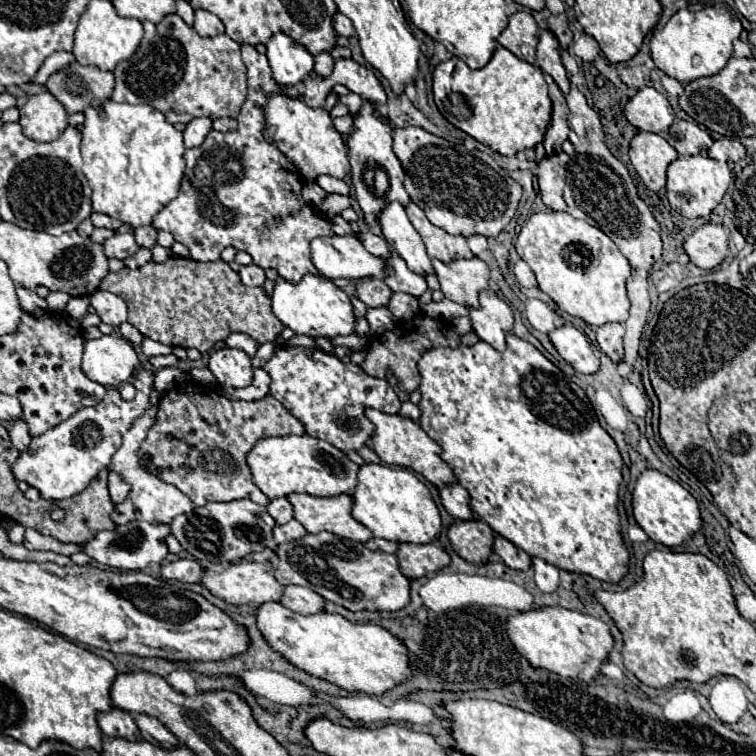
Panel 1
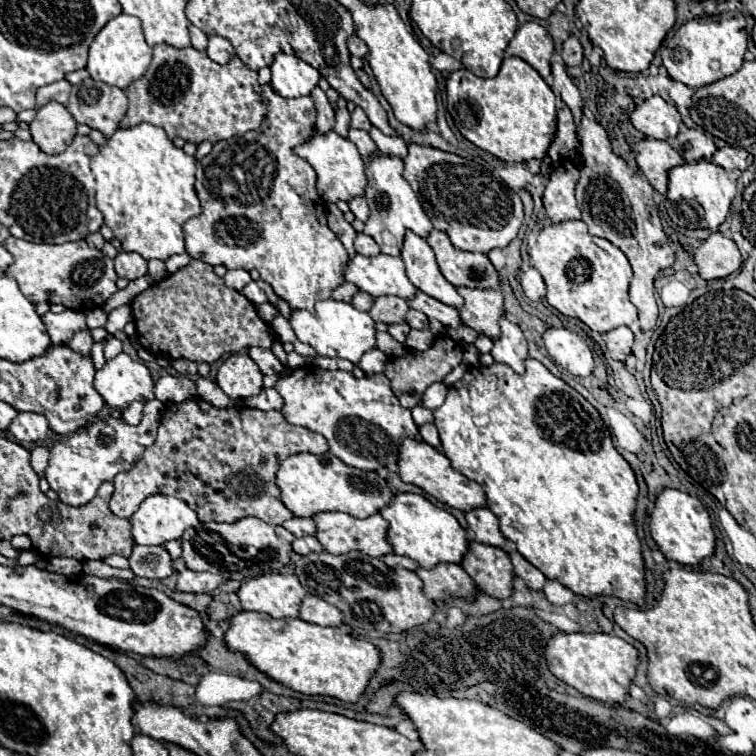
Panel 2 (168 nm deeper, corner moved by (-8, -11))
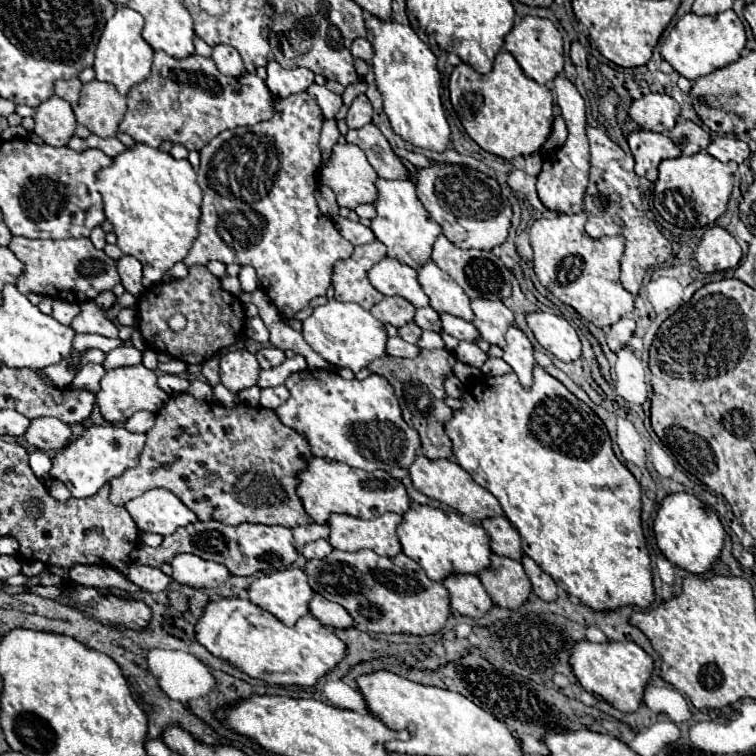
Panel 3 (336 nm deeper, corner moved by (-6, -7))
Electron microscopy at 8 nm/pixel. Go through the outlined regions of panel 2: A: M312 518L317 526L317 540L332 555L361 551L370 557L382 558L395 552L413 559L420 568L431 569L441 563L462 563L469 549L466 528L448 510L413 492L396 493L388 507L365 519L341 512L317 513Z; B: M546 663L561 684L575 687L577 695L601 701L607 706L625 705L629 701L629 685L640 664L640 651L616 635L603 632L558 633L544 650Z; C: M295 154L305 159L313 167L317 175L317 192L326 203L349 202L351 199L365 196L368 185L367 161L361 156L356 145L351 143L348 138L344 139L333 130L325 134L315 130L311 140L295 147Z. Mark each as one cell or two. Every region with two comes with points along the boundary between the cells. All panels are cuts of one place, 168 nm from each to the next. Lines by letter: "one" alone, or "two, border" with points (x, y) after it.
A: two, border (380, 513), (388, 524), (386, 538), (394, 551)
B: one
C: one

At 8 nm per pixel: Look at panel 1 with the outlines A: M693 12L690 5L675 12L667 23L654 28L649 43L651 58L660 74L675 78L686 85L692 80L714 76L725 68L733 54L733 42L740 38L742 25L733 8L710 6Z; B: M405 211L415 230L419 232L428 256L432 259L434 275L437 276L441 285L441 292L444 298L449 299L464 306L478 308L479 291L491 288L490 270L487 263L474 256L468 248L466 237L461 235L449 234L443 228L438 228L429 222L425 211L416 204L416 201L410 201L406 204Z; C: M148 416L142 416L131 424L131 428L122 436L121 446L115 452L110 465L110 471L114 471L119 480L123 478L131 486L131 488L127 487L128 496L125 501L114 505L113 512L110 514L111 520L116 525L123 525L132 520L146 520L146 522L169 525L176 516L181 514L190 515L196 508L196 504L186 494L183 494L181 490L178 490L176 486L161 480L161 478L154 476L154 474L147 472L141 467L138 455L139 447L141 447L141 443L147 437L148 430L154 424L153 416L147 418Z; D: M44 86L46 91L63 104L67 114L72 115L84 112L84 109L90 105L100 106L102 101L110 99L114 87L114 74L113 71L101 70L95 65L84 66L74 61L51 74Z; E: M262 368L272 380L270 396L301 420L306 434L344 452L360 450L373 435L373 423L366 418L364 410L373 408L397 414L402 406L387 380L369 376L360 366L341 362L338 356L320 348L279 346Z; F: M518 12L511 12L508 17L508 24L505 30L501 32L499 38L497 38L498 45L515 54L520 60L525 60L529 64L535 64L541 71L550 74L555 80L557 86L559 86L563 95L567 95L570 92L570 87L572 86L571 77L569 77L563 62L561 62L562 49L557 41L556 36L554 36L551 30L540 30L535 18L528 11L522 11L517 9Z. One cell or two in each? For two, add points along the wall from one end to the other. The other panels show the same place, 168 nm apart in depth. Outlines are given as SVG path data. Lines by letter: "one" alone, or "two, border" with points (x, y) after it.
A: one
B: two, border (474, 257), (454, 256), (447, 262), (436, 258), (432, 259)
C: one
D: one
E: one
F: two, border (541, 30), (535, 48), (535, 63)

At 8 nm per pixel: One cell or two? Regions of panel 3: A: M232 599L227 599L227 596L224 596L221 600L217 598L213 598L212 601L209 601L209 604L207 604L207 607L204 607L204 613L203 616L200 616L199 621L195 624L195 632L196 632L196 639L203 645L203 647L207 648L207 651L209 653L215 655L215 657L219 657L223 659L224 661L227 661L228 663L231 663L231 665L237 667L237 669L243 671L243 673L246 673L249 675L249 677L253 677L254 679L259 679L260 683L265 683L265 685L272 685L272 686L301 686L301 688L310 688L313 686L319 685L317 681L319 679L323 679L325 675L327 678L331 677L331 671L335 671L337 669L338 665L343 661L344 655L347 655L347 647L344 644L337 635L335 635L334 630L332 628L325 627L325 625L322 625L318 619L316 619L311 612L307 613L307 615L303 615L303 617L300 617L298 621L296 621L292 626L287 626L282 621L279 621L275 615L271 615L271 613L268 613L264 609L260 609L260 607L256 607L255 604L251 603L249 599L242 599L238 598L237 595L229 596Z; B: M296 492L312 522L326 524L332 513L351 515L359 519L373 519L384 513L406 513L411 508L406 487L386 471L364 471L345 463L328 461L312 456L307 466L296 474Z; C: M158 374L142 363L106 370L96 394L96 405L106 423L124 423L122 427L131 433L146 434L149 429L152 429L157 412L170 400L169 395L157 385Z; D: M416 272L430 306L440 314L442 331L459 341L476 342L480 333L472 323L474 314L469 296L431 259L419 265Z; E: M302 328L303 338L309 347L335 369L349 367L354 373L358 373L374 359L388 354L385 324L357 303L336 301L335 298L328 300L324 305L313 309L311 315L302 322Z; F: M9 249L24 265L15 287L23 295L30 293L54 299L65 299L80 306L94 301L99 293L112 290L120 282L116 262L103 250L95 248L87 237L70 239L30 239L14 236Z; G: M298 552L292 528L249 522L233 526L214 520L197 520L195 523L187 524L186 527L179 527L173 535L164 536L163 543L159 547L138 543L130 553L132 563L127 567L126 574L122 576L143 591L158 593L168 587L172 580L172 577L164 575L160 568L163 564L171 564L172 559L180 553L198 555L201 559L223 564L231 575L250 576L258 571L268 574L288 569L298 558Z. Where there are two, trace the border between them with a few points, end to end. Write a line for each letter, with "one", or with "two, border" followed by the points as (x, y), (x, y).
A: one
B: one
C: two, border (155, 414), (151, 410), (137, 410), (124, 424)
D: two, border (440, 314), (447, 312), (471, 322)
E: one
F: one
G: two, border (132, 563), (137, 562), (139, 564), (155, 566), (159, 569)

